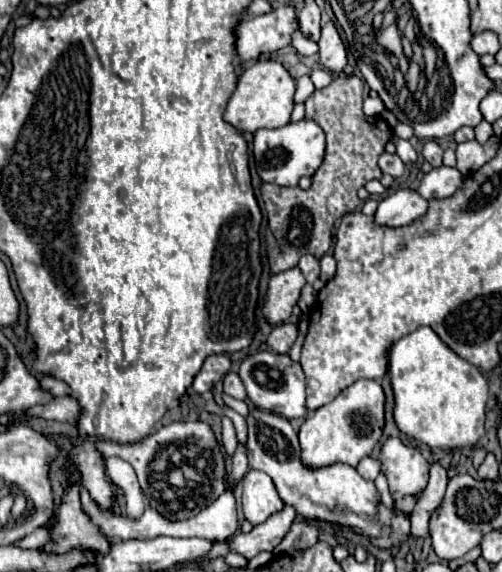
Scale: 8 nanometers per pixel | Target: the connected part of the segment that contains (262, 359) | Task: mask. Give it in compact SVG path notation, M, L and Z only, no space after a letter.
M257 351L243 359L239 367L239 377L245 385L247 397L255 407L265 411L273 411L281 417L295 419L305 417L305 373L301 363L293 361L287 353L273 353L273 351Z

